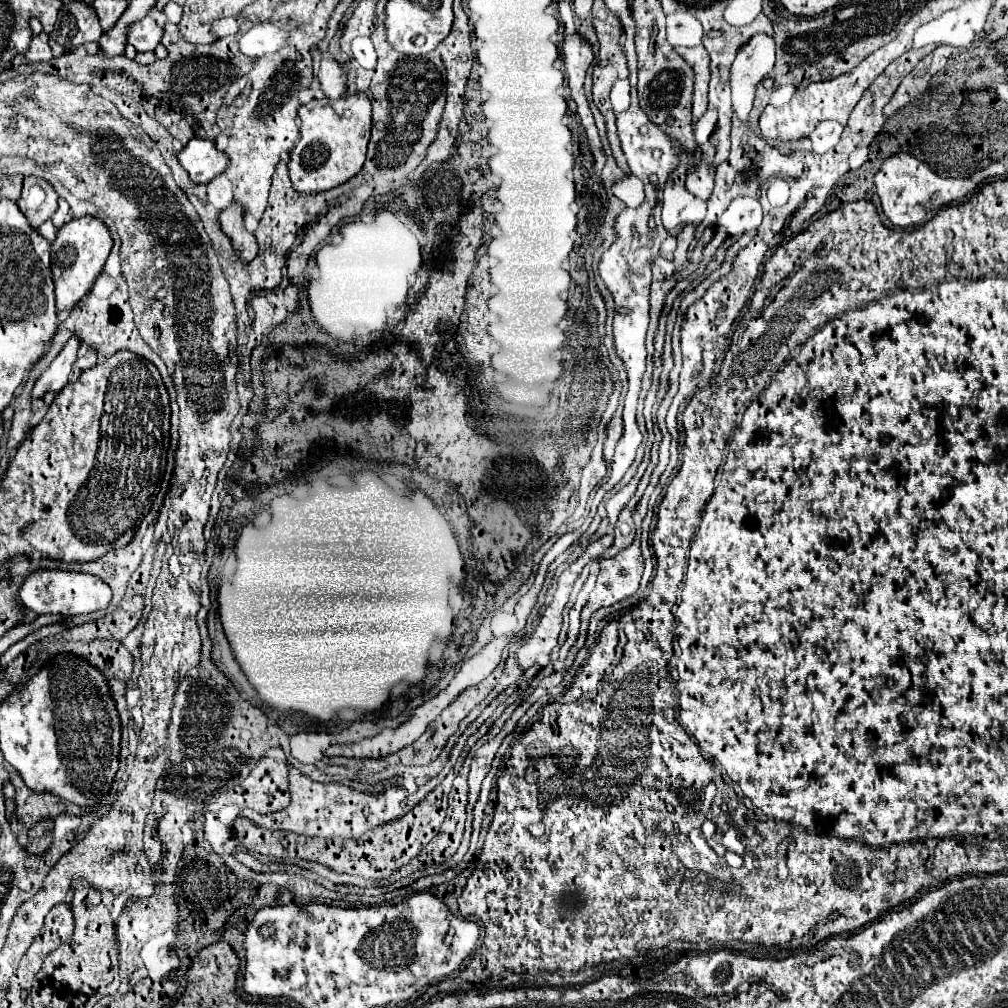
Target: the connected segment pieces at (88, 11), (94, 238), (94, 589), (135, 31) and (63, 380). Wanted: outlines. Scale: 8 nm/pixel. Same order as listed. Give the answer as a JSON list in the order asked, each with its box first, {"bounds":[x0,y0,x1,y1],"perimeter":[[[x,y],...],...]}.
[{"bounds":[48,1,102,57],"perimeter":[[[72,1],[60,9],[56,27],[50,33],[48,43],[52,55],[60,57],[78,45],[84,45],[88,41],[98,41],[100,35],[102,27],[94,17],[94,9],[84,1]]]},{"bounds":[50,217,112,311],"perimeter":[[[80,217],[70,221],[68,225],[60,227],[56,233],[56,241],[50,247],[52,259],[52,279],[54,279],[54,293],[56,293],[56,311],[70,311],[94,285],[102,267],[108,259],[112,249],[112,237],[106,225],[94,217]]]},{"bounds":[20,571,112,615],"perimeter":[[[36,571],[28,575],[20,589],[22,603],[34,611],[36,615],[82,615],[106,609],[112,591],[104,581],[98,581],[94,575],[88,573],[74,573],[74,571]]]},{"bounds":[128,17,162,51],"perimeter":[[[144,17],[128,27],[128,43],[136,47],[136,51],[154,51],[156,45],[160,43],[162,37],[162,27],[156,25],[154,19]]]},{"bounds":[32,339,80,399],"perimeter":[[[70,339],[64,349],[58,353],[58,357],[46,367],[46,371],[38,377],[34,389],[32,389],[32,399],[44,397],[48,391],[62,391],[64,385],[68,383],[68,377],[72,373],[72,365],[76,361],[76,353],[78,353],[80,341],[78,339]]]}]

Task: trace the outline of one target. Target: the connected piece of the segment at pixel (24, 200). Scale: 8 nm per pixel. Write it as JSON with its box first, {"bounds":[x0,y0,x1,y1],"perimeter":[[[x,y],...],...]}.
{"bounds":[18,177,58,229],"perimeter":[[[26,177],[22,195],[18,199],[18,207],[28,219],[30,227],[36,229],[56,213],[58,195],[48,181],[38,177]]]}

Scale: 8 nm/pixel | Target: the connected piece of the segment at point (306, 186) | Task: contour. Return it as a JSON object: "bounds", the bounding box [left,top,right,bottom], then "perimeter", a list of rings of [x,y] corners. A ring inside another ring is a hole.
{"bounds":[288,93,372,193],"perimeter":[[[364,93],[338,99],[312,99],[298,109],[300,141],[290,151],[288,171],[298,193],[320,193],[346,183],[354,177],[366,159],[366,145],[372,127],[372,107]]]}

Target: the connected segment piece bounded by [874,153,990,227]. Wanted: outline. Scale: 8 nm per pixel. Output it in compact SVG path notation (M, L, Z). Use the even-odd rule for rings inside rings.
M896 153L882 161L880 171L874 175L874 185L880 197L884 215L896 227L912 227L924 219L926 211L942 209L954 201L964 199L968 193L972 193L978 187L980 181L988 177L990 173L974 173L974 177L942 177L936 171L932 171L926 163L922 163L920 159L908 153Z

